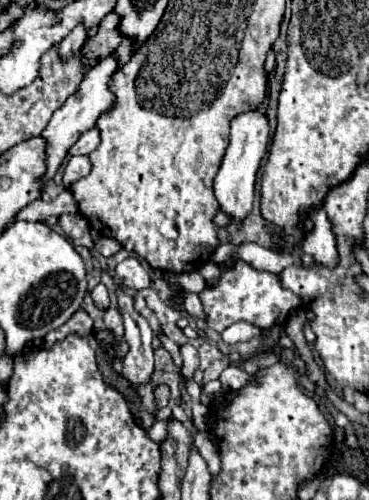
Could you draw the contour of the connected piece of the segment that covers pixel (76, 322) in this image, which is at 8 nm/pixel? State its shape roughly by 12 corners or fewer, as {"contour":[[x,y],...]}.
{"contour":[[78,310],[66,324],[44,338],[52,346],[70,332],[92,334],[92,318]]}

